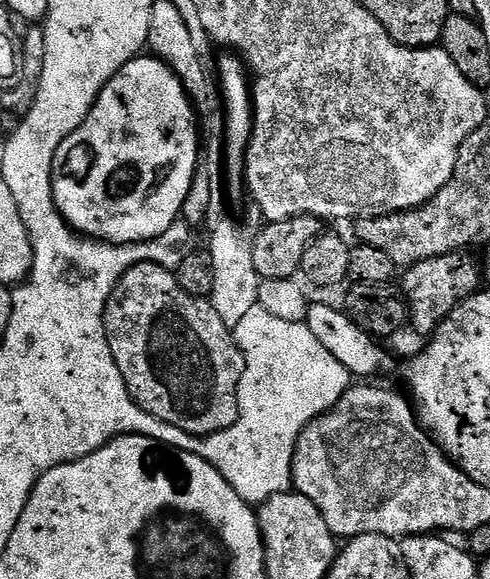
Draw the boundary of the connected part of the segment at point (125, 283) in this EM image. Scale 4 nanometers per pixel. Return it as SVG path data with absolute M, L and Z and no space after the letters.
M158 266L129 268L114 285L104 309L104 336L110 339L110 356L118 367L117 375L129 399L147 412L155 422L177 428L179 433L205 438L224 427L222 415L226 412L226 379L230 364L222 353L216 337L210 333L204 317L198 313L193 299L185 295L173 296L161 280Z

